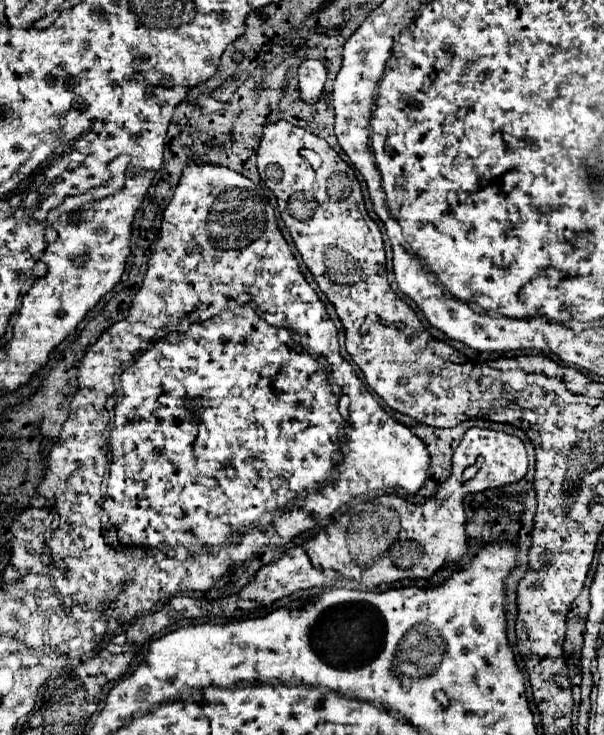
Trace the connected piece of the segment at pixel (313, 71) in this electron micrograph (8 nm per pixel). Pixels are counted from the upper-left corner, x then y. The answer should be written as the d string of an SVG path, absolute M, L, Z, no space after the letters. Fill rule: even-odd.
M306 60L298 66L300 86L314 86L314 94L322 94L326 82L326 68L320 60Z

